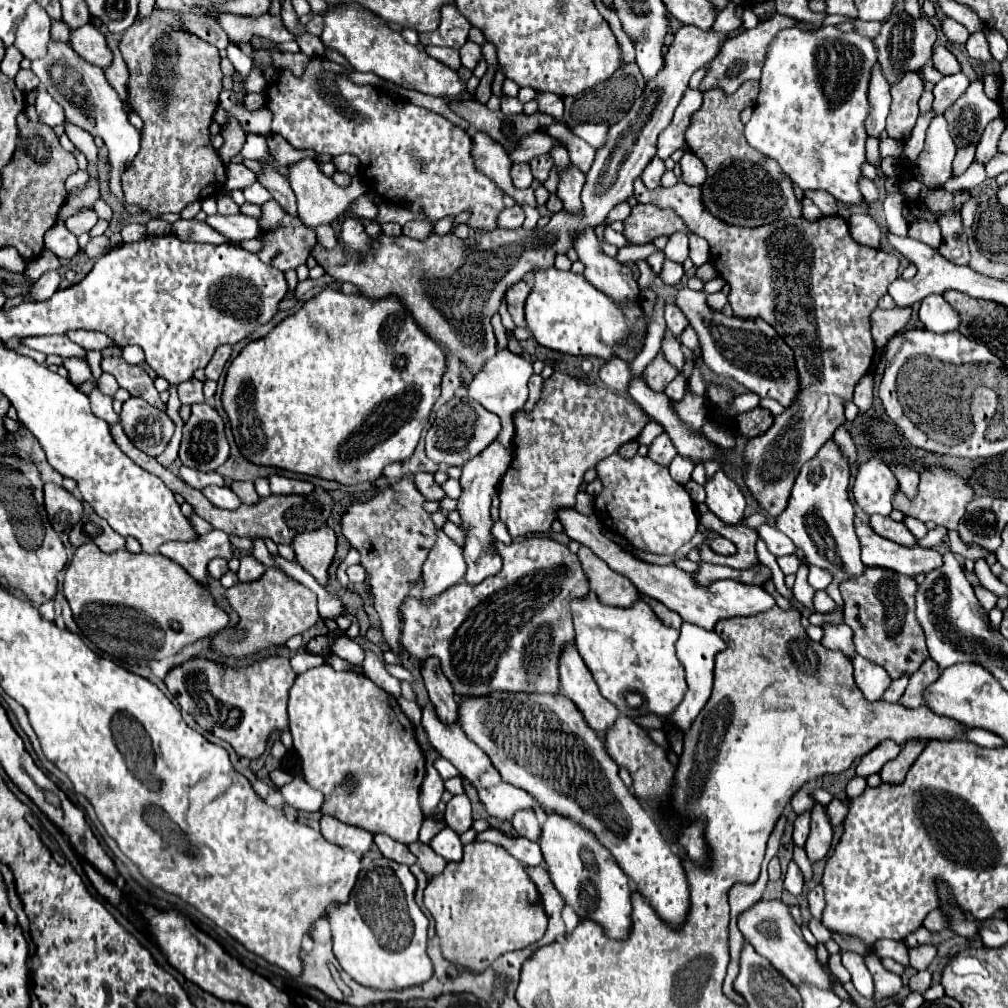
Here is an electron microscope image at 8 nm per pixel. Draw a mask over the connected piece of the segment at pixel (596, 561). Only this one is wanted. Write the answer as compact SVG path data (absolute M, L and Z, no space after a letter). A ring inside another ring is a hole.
M582 546L578 550L578 558L580 558L582 570L590 582L590 592L594 592L602 604L628 608L640 600L636 586L626 576L614 572L590 548Z

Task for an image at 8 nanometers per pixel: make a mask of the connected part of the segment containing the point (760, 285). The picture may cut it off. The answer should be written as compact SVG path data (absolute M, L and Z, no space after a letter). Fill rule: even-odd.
M638 178L634 182L634 196L638 202L654 202L660 208L674 208L676 214L688 224L688 228L710 244L710 262L718 274L730 284L728 302L738 318L762 318L768 322L784 342L794 350L798 370L798 398L794 406L788 406L774 424L760 436L752 438L746 446L746 484L758 504L772 516L780 516L790 498L790 490L804 462L808 462L822 444L832 438L834 430L846 422L844 406L852 400L858 380L870 370L874 356L874 340L870 334L870 312L878 300L888 292L888 286L898 278L898 256L884 250L858 244L850 232L848 222L842 216L822 216L814 222L806 218L784 218L758 228L730 226L714 218L704 202L700 186L688 186L682 180L672 186L648 190Z

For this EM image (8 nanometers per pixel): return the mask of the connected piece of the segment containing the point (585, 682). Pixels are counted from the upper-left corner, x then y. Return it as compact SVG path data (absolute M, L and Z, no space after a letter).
M568 644L560 656L560 682L562 694L566 698L572 698L592 730L604 736L614 726L620 712L600 694L574 644Z

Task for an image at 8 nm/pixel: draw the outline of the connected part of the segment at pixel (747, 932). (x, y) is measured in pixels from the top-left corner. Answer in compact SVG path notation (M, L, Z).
M762 898L752 908L742 912L738 916L738 930L756 948L756 952L768 958L774 964L774 968L780 970L794 986L798 986L800 982L810 982L814 986L830 990L832 984L830 972L818 964L816 950L808 946L800 926L794 922L790 914L790 906L784 904L780 898L772 898L772 900Z

